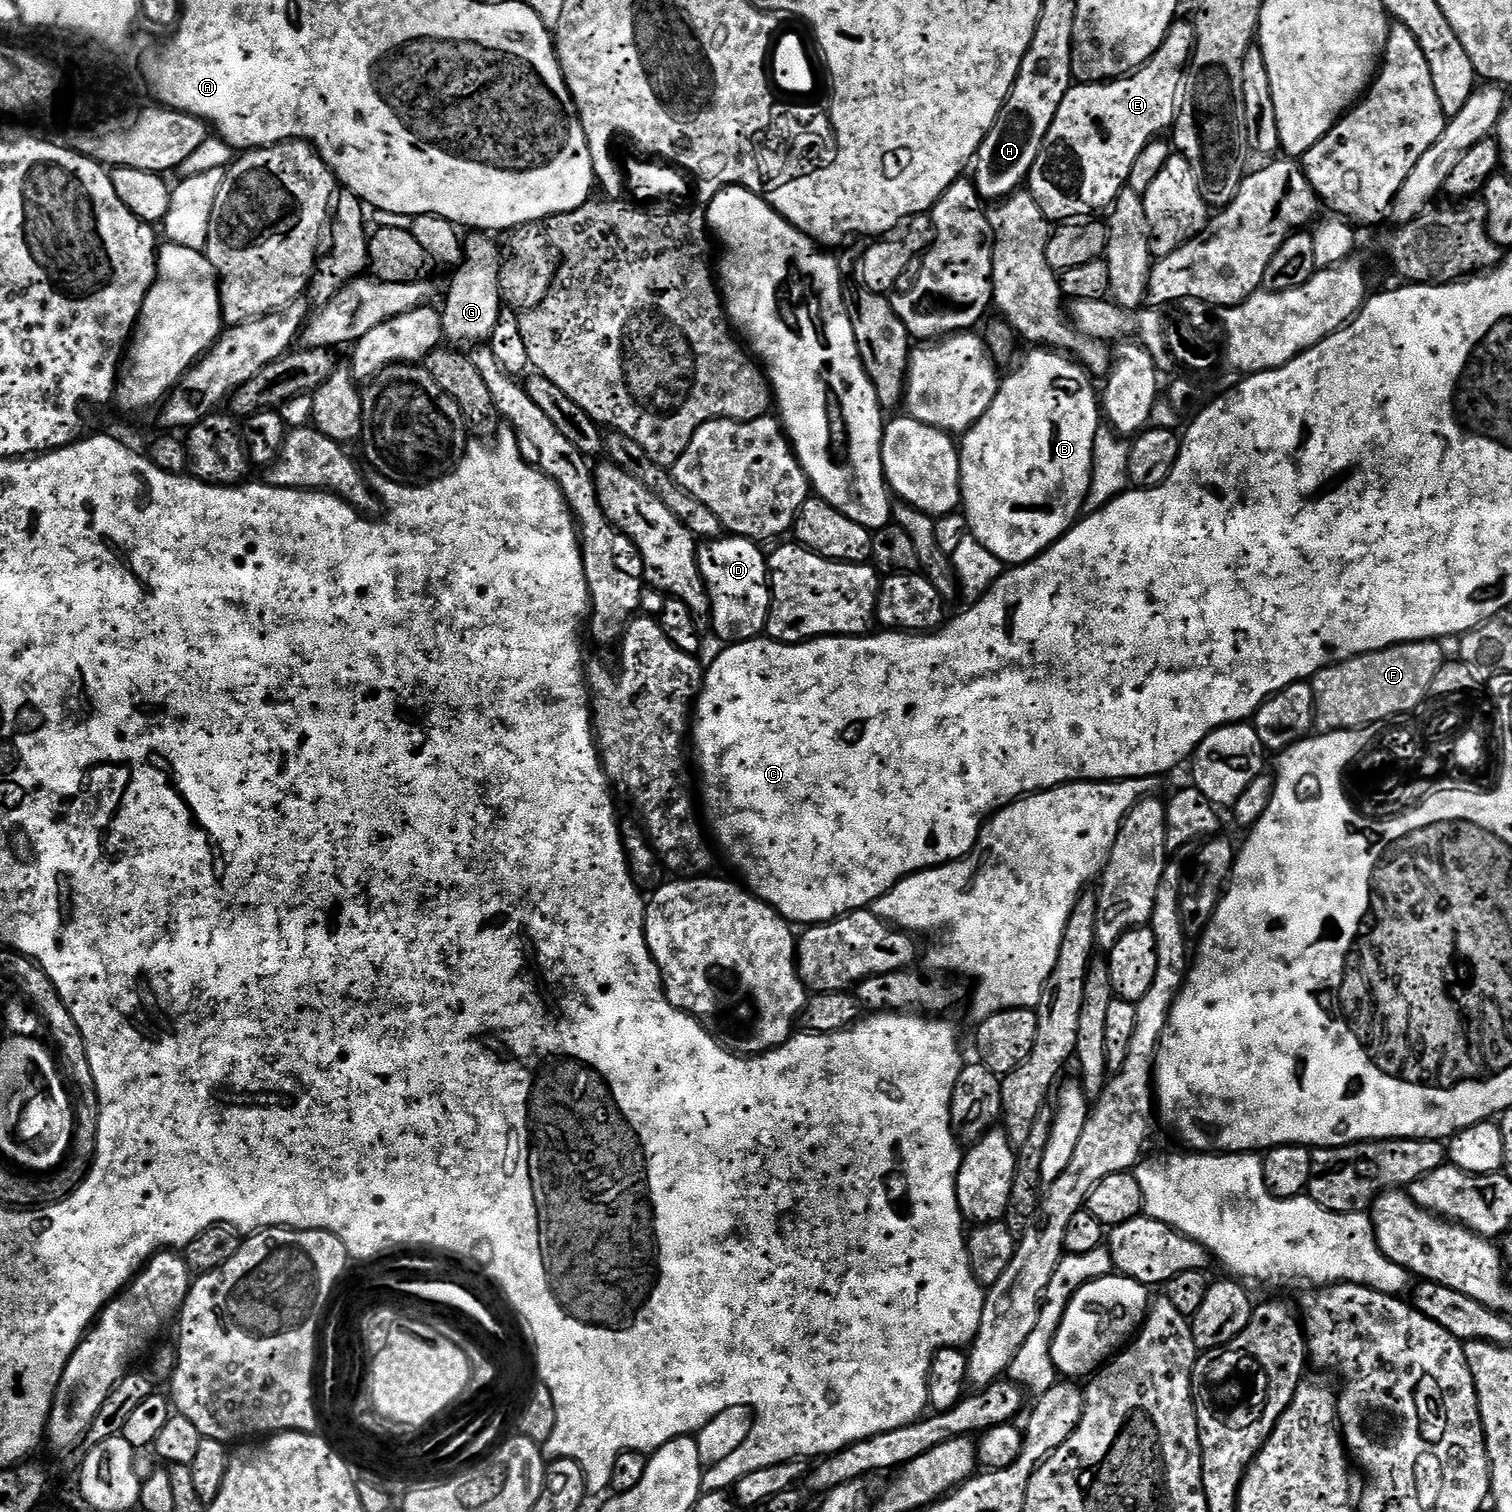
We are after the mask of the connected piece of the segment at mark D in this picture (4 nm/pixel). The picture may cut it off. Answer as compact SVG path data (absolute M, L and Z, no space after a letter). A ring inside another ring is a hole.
M721 535L714 540L705 540L696 549L696 564L704 579L708 597L712 603L711 631L725 645L741 644L747 640L755 640L768 627L768 612L772 608L772 589L768 579L768 562L766 552L755 540L748 540L745 536Z

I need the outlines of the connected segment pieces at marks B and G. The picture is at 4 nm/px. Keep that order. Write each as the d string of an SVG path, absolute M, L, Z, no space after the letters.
M1036 346L1028 351L1032 352L1025 354L1024 361L1017 366L1016 372L1010 373L1008 377L1005 375L1001 379L998 394L994 398L994 402L990 402L990 410L986 410L986 414L982 414L982 418L978 418L978 422L973 428L963 433L964 445L961 443L958 448L960 456L960 498L962 511L968 519L969 533L975 540L982 542L982 546L986 546L986 550L990 550L990 554L994 554L994 558L998 558L1005 566L1025 564L1027 560L1033 560L1035 556L1045 552L1054 541L1060 539L1076 523L1083 510L1083 500L1090 490L1095 435L1098 434L1102 425L1102 404L1098 399L1098 388L1092 385L1094 383L1093 377L1085 372L1075 360L1055 350Z
M472 230L464 240L464 256L451 273L448 297L444 300L440 324L444 327L444 340L456 346L476 346L492 335L502 311L500 294L501 245L495 235Z

